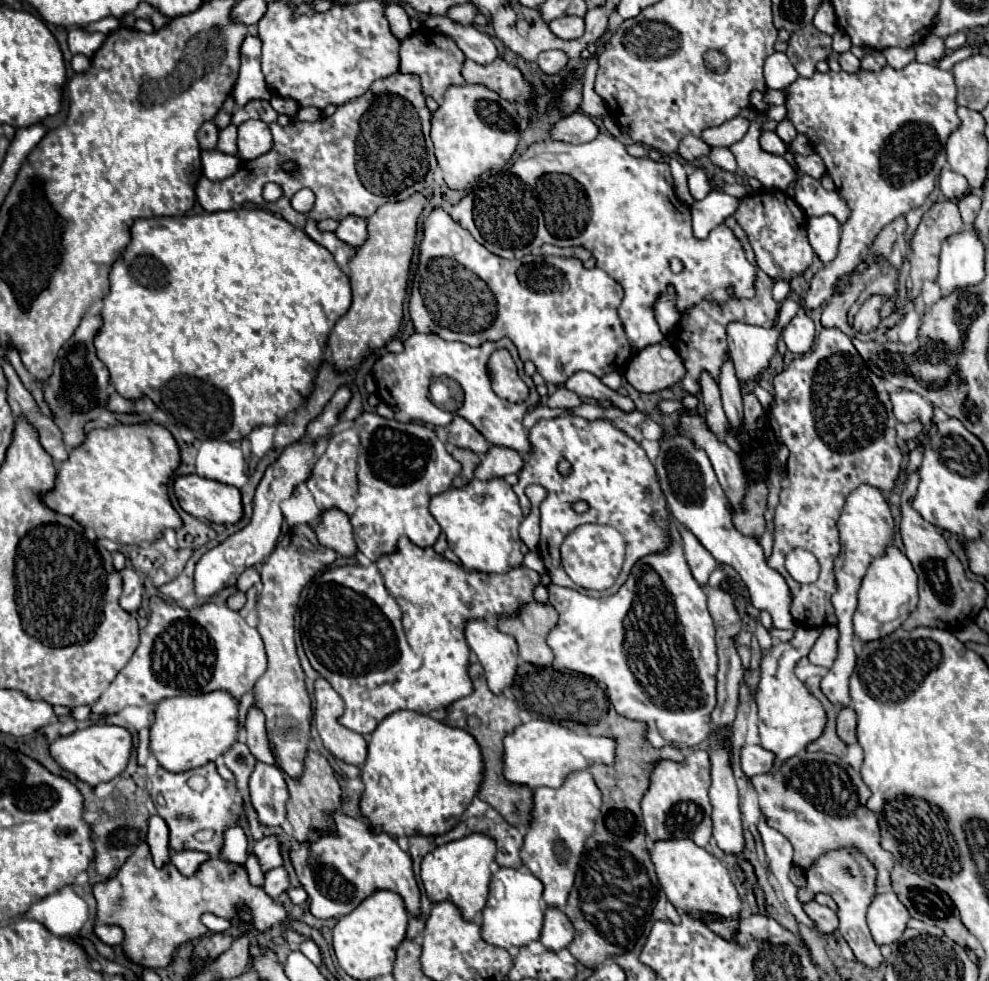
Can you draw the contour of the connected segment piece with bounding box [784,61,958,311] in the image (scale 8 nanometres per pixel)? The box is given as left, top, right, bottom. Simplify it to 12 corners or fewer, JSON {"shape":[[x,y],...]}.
{"shape":[[816,71],[788,93],[850,207],[820,309],[922,207],[958,127],[950,71]]}

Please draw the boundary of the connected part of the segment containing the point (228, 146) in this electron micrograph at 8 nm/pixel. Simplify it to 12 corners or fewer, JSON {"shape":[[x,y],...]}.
{"shape":[[236,125],[220,129],[218,149],[236,155]]}

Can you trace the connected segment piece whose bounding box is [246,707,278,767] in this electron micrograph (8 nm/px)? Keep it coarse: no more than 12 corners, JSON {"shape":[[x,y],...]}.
{"shape":[[250,707],[246,719],[248,749],[256,761],[276,765],[266,718]]}

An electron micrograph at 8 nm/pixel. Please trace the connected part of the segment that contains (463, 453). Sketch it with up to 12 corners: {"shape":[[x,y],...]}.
{"shape":[[448,445],[450,455],[462,465],[466,481],[474,477],[480,457],[468,449]]}

